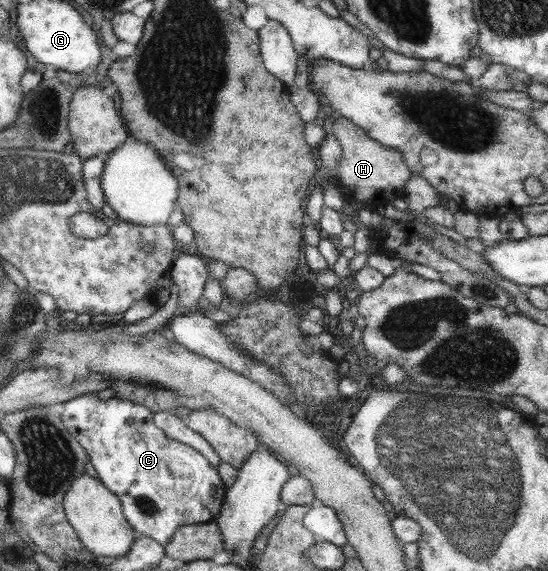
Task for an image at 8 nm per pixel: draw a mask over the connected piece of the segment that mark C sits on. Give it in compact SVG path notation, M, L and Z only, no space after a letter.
M84 394L63 403L62 420L88 453L98 478L123 502L124 515L136 533L165 546L185 525L214 522L228 496L227 486L219 480L217 470L203 453L165 435L155 423L155 414L145 405L111 397L99 399L97 394Z

